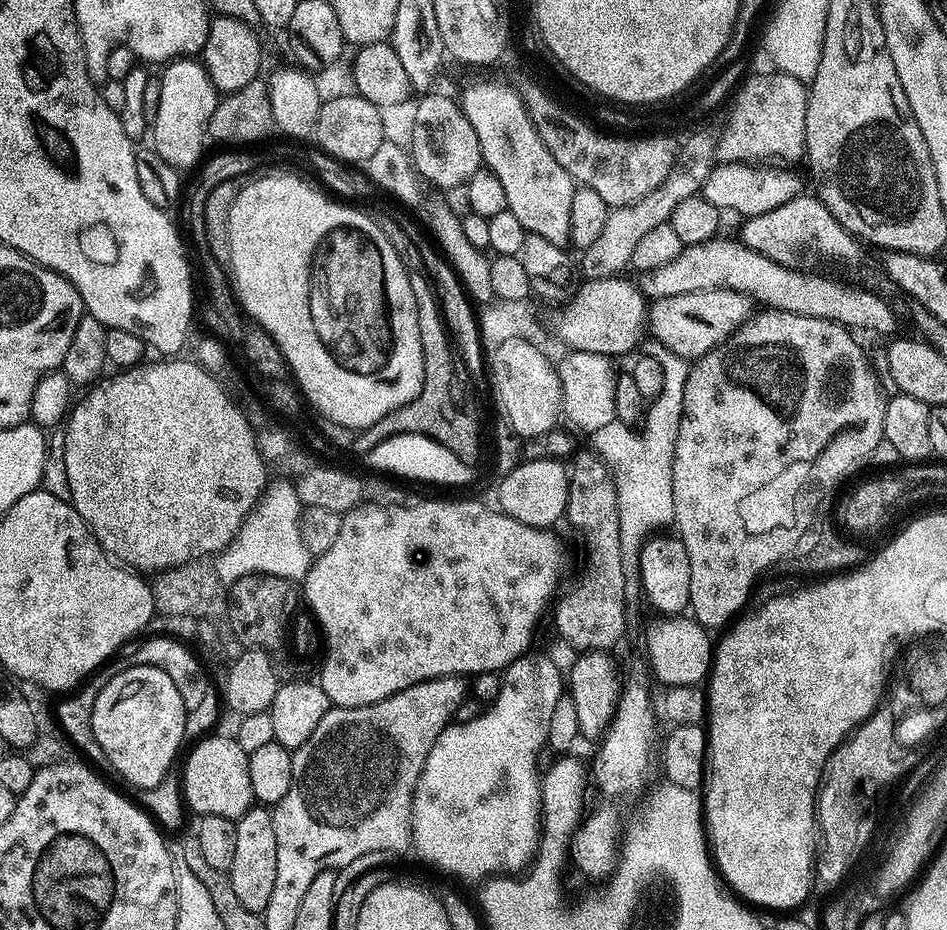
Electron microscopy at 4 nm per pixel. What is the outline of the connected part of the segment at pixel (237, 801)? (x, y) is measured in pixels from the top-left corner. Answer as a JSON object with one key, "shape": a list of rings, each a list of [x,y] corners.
{"shape":[[[205,735],[191,745],[192,753],[184,764],[184,780],[182,779],[184,802],[200,816],[221,816],[237,821],[254,804],[250,790],[248,753],[242,750],[242,746],[238,746],[231,735],[214,735]]]}

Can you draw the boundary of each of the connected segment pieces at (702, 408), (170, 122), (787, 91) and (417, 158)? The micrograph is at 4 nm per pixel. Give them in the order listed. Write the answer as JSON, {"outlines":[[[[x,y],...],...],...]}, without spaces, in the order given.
{"outlines":[[[[767,309],[759,311],[750,319],[745,321],[739,330],[732,333],[727,340],[719,344],[717,348],[712,348],[699,360],[691,365],[689,375],[687,376],[686,386],[684,386],[683,398],[683,416],[680,422],[679,434],[676,440],[676,448],[673,460],[673,520],[675,535],[682,542],[682,546],[686,546],[686,558],[690,558],[690,598],[688,599],[688,608],[690,609],[691,619],[696,620],[701,626],[709,630],[715,628],[723,629],[725,626],[731,625],[745,611],[744,603],[748,600],[748,595],[752,592],[752,587],[761,579],[759,570],[765,564],[770,564],[772,560],[776,560],[783,552],[788,552],[792,548],[792,544],[796,543],[796,537],[800,536],[800,532],[804,531],[804,525],[808,523],[809,516],[812,514],[813,505],[820,499],[821,492],[829,488],[829,485],[835,483],[836,479],[843,482],[849,479],[849,476],[855,474],[860,467],[867,465],[867,458],[874,451],[874,446],[884,439],[884,420],[885,420],[885,397],[882,398],[880,390],[876,384],[876,380],[868,368],[868,364],[864,358],[861,348],[852,338],[853,333],[844,325],[832,324],[828,320],[810,318],[804,315],[794,315],[789,312],[782,312],[776,309]]],[[[177,58],[163,71],[159,73],[158,118],[154,118],[150,125],[150,144],[159,156],[166,158],[166,162],[170,162],[175,168],[195,169],[205,155],[208,123],[216,109],[218,89],[213,86],[203,63],[196,58]]],[[[783,74],[776,78],[749,75],[731,101],[732,113],[728,116],[728,126],[719,133],[717,161],[751,166],[761,162],[768,166],[792,166],[795,160],[803,161],[806,156],[804,139],[807,101],[805,81]]],[[[437,90],[429,91],[421,95],[416,104],[416,109],[412,112],[412,144],[410,143],[410,153],[412,164],[416,170],[416,175],[425,185],[433,184],[436,188],[460,188],[463,189],[468,183],[468,179],[474,173],[481,171],[482,161],[480,159],[480,147],[478,146],[478,134],[474,134],[474,126],[466,118],[466,114],[460,108],[455,99],[443,96]]]]}

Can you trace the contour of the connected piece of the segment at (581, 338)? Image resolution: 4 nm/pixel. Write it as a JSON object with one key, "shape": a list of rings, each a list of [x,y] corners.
{"shape":[[[620,276],[584,280],[560,316],[560,336],[573,352],[589,352],[609,358],[635,353],[646,336],[649,305],[635,283]]]}

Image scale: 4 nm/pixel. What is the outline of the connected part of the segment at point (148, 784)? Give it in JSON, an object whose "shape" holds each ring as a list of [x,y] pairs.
{"shape":[[[132,664],[128,669],[117,671],[110,682],[98,694],[92,711],[92,729],[94,738],[98,738],[98,746],[106,754],[112,764],[112,771],[125,780],[125,785],[134,788],[153,788],[165,783],[168,771],[180,752],[180,744],[185,743],[184,731],[188,711],[182,702],[182,694],[178,694],[178,686],[170,682],[170,674],[158,670],[154,666],[145,664]]]}

